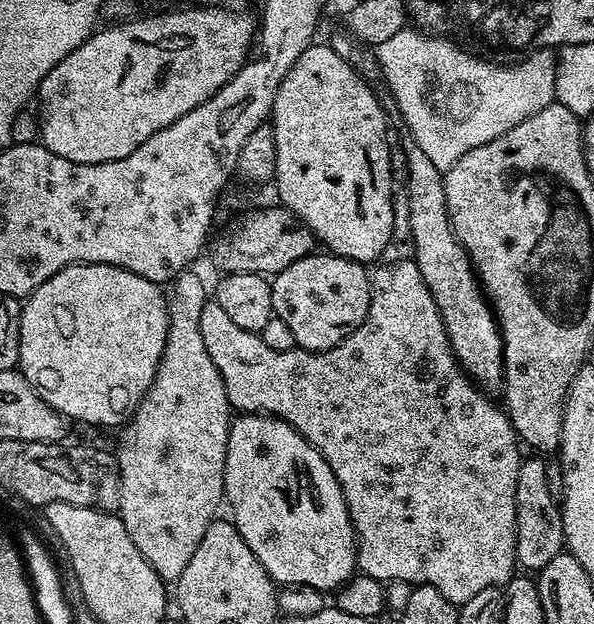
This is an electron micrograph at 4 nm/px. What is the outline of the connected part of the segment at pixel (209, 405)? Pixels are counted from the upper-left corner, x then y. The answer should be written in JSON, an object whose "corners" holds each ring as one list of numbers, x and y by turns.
{"corners":[[180,282,173,283,171,288,172,293,169,291,166,296,169,303,168,337,166,338,166,346,160,359,160,365,156,371,156,377,150,386,150,390,146,390,146,394,140,399,140,404,136,407,136,411,132,413,128,423,123,425,121,432,124,433,120,436,120,445,114,448,116,469,120,471,120,510,118,513,120,521,126,526,134,546,138,546,142,558,146,558,146,562,150,562,150,566,165,582,175,582,182,574,182,570,186,570,190,558,194,558,194,550,198,550,198,542,202,542,202,534,206,534,206,530,212,525,212,521,217,519,219,512,216,511,219,510,220,504,222,508,228,431,234,419,234,409,231,402,226,398,226,386,222,382,222,374,218,374,218,366,214,366,210,353,206,350,205,344,202,343,200,315,204,309,205,301,209,299,209,289,207,292,204,288,183,288]]}

